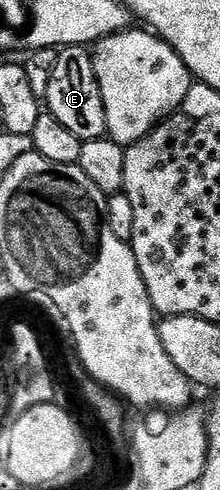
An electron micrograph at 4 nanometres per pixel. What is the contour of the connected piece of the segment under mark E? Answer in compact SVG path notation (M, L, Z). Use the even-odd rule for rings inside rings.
M67 45L60 50L57 62L49 73L49 82L43 89L43 101L47 111L71 131L82 143L106 136L107 111L103 107L103 95L95 75L90 50L83 45Z

